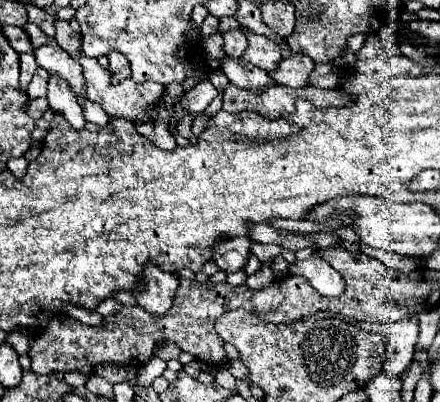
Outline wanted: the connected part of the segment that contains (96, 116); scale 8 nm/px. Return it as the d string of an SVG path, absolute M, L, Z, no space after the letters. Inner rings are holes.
M84 101L84 117L90 121L90 123L96 123L98 127L106 127L108 125L108 121L110 121L110 117L106 115L106 111L102 109L102 107L98 107L96 103L92 103L92 101Z

